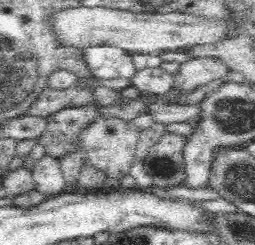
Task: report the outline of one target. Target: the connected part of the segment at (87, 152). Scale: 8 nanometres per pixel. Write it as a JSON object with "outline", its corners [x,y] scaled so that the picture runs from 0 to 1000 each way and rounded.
{"outline":[[[416,473],[376,486],[353,506],[353,522],[322,555],[322,649],[345,649],[369,682],[392,690],[412,722],[431,731],[478,731],[529,657],[529,604],[537,596],[553,531],[518,490],[475,482],[424,482]]]}

